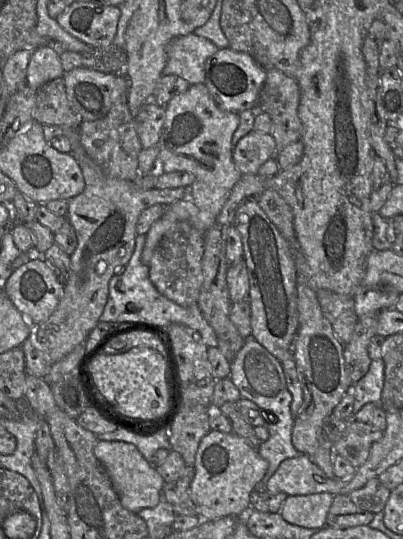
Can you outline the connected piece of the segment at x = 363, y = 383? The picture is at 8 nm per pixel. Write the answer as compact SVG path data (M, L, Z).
M374 359L367 374L348 389L347 394L353 395L355 398L353 414L356 414L367 403L380 405L384 385L384 372L383 360Z

